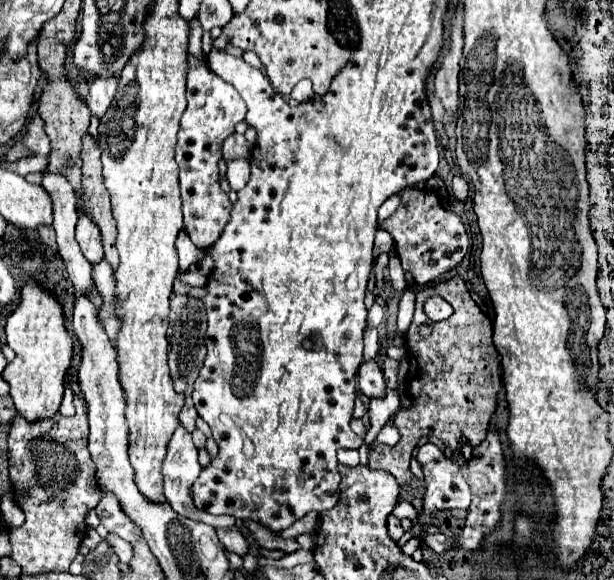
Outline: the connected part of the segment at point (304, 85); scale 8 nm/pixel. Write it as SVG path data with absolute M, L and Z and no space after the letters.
M304 79L304 81L298 81L290 93L290 97L298 103L304 103L304 101L310 101L314 95L314 89L312 89L312 81L310 79Z

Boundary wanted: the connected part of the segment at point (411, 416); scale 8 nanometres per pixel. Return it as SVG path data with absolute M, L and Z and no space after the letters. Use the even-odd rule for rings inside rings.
M454 273L446 281L436 283L434 287L424 287L416 293L416 311L406 331L406 349L410 361L406 385L412 405L394 415L394 427L400 433L400 441L394 447L380 443L368 451L368 465L372 469L384 469L392 473L400 485L404 485L414 479L410 471L410 459L421 437L434 435L450 447L452 455L462 453L464 439L468 439L472 447L480 445L486 439L488 425L492 421L492 415L496 413L498 393L502 389L500 355L496 351L492 335L492 321L476 305L466 287L466 281L458 273ZM432 295L446 299L454 307L454 313L444 321L430 323L430 337L420 337L418 325L428 323L424 301Z

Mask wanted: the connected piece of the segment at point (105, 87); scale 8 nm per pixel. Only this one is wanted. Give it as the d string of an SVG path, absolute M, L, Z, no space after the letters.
M116 75L94 77L94 81L90 85L90 93L86 97L86 103L88 103L90 111L92 111L92 115L102 117L108 111L116 87L118 87L118 77Z

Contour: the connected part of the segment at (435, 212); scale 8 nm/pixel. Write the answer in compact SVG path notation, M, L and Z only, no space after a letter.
M414 187L402 191L400 207L380 227L392 235L404 271L410 271L418 285L436 283L440 275L454 269L468 251L468 237L462 219L444 209L438 195L432 191L418 191Z

